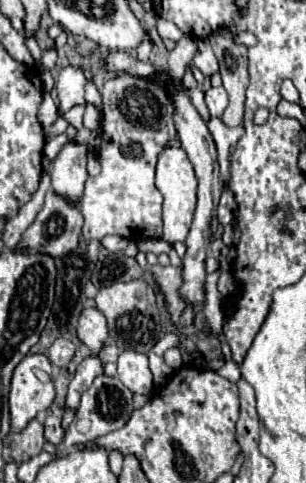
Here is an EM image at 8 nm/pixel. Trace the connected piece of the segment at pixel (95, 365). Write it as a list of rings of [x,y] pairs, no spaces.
[[[96,354],[84,358],[84,362],[76,368],[76,374],[68,386],[66,394],[66,410],[76,410],[80,406],[80,396],[82,392],[92,384],[96,376],[102,374],[102,362],[98,360]]]

